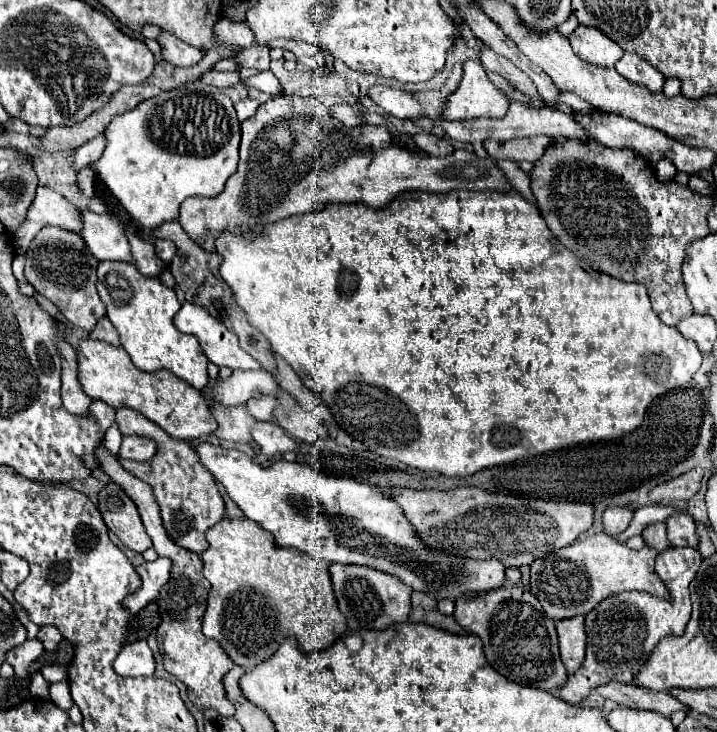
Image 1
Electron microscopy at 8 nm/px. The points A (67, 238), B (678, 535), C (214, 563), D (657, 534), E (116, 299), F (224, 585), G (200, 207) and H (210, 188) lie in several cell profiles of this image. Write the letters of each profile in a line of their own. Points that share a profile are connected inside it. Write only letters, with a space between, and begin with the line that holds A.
A
B
C F
D
E
G
H

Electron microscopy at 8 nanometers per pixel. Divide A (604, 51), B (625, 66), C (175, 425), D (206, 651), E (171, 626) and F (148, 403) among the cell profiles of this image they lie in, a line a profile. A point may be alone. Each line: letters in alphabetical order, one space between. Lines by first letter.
A
B
C F
D E

